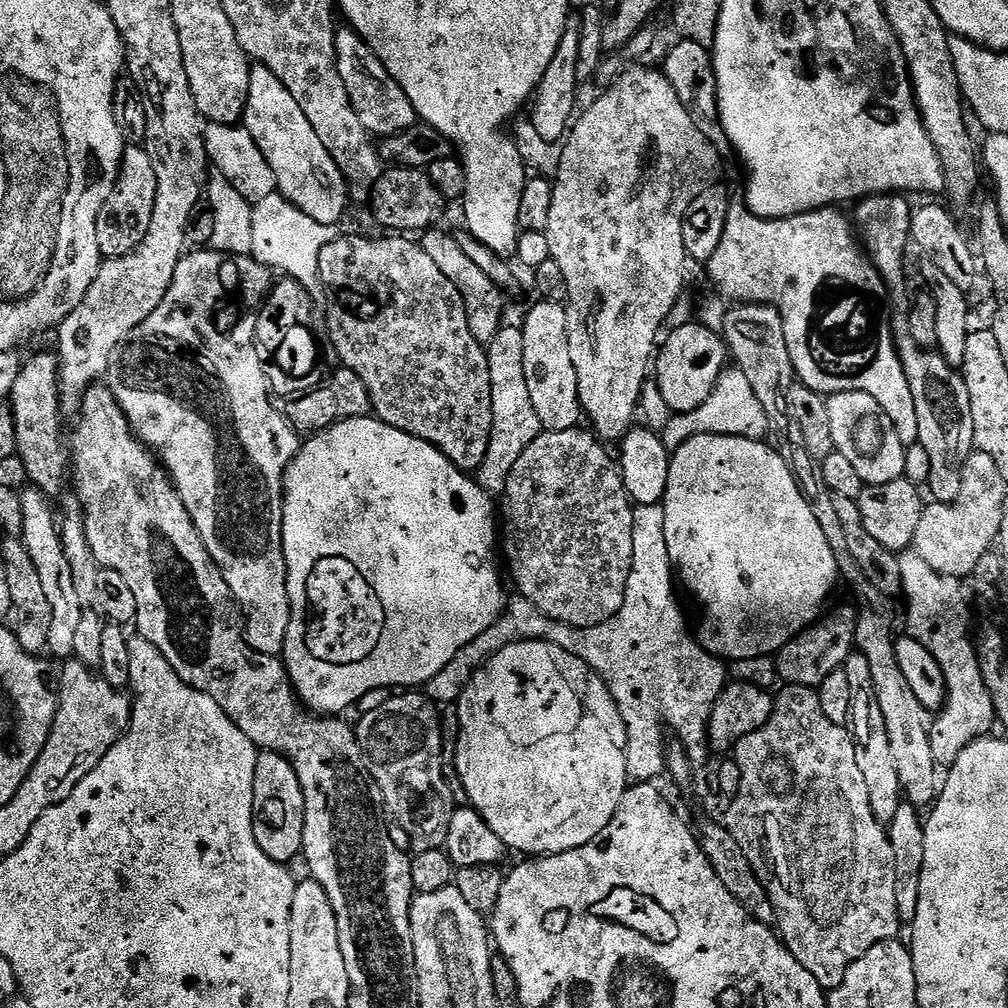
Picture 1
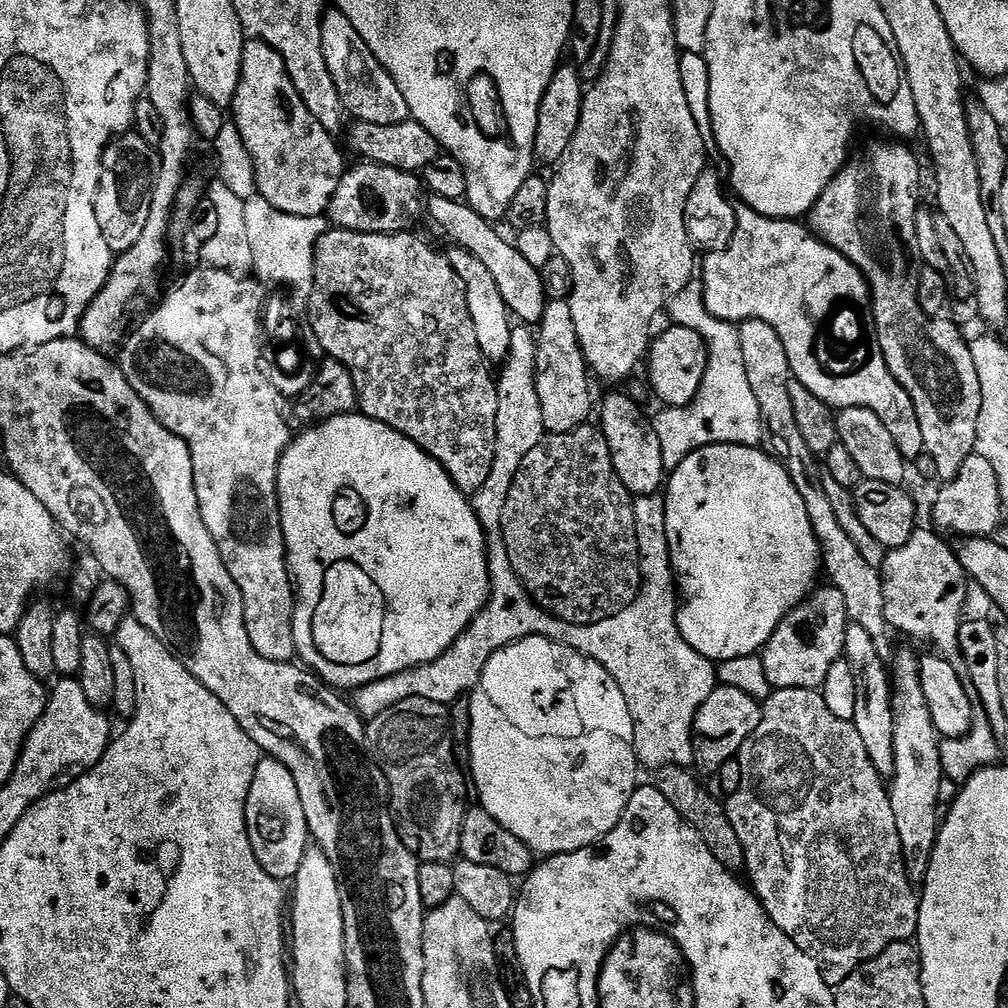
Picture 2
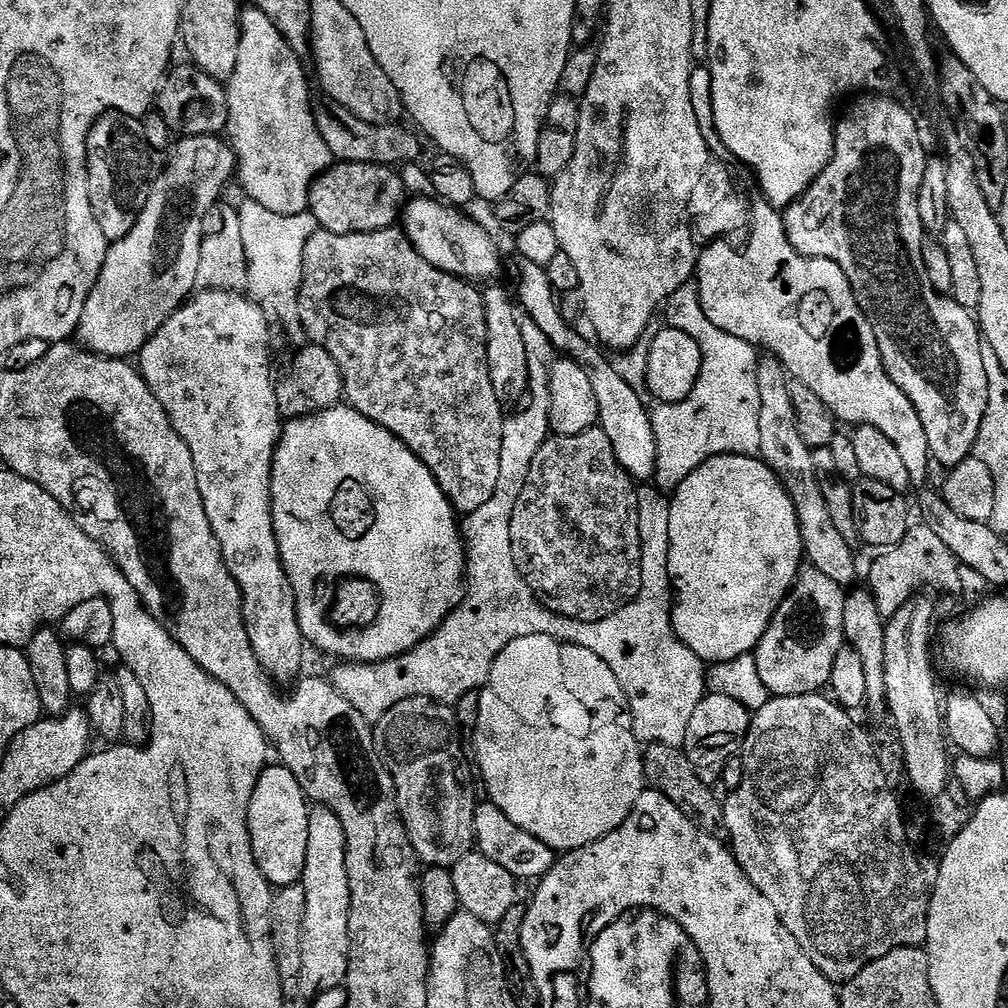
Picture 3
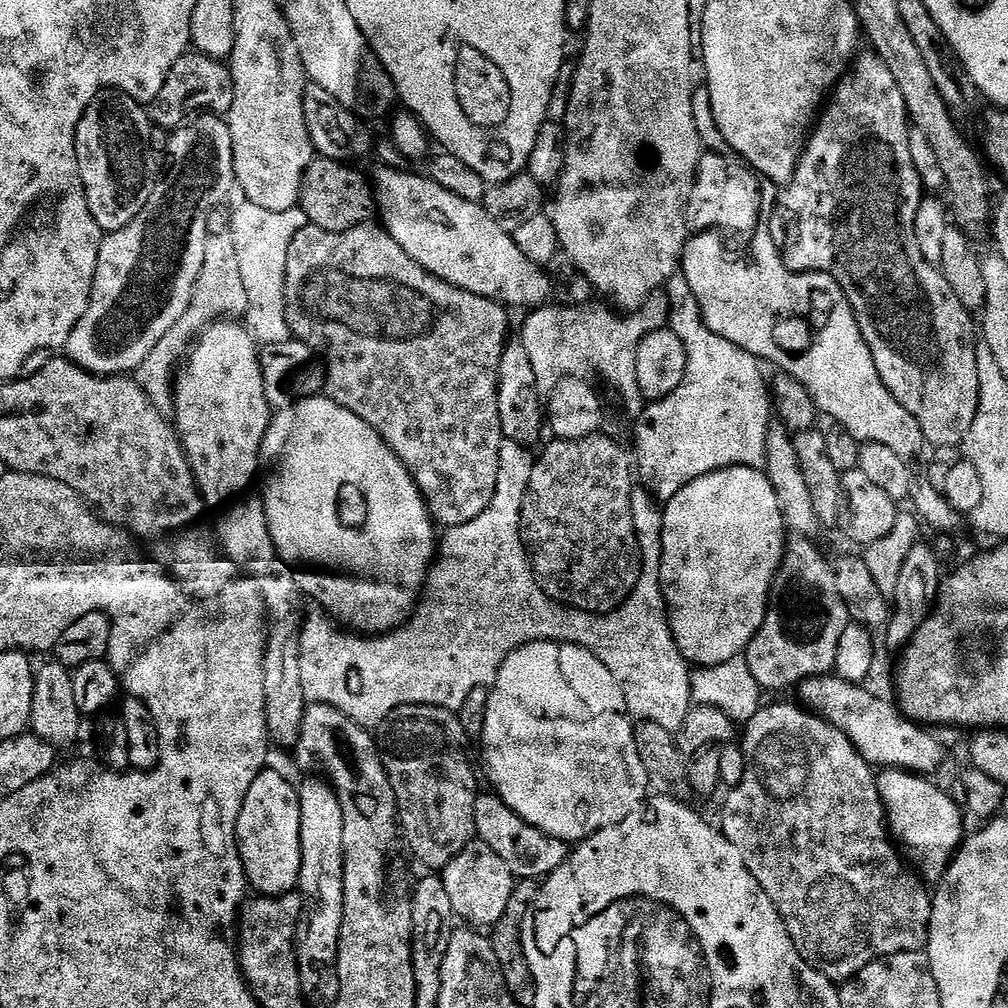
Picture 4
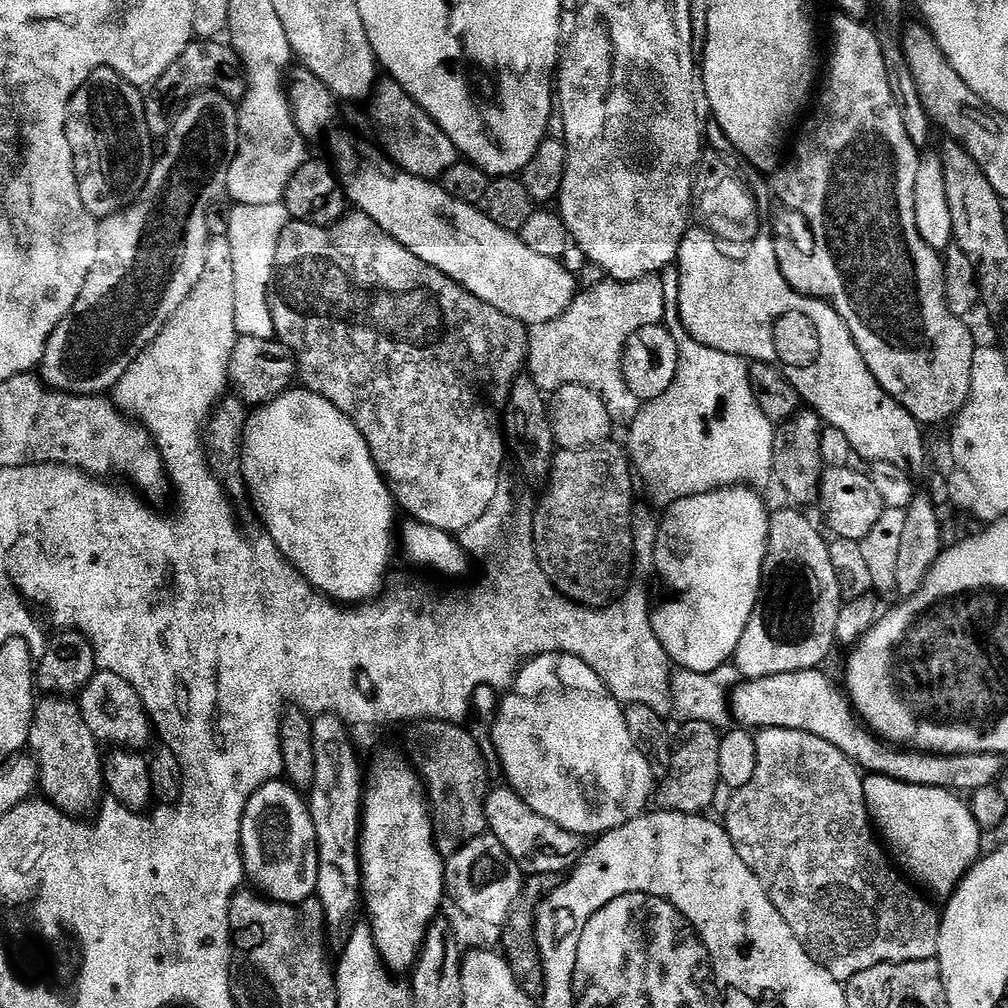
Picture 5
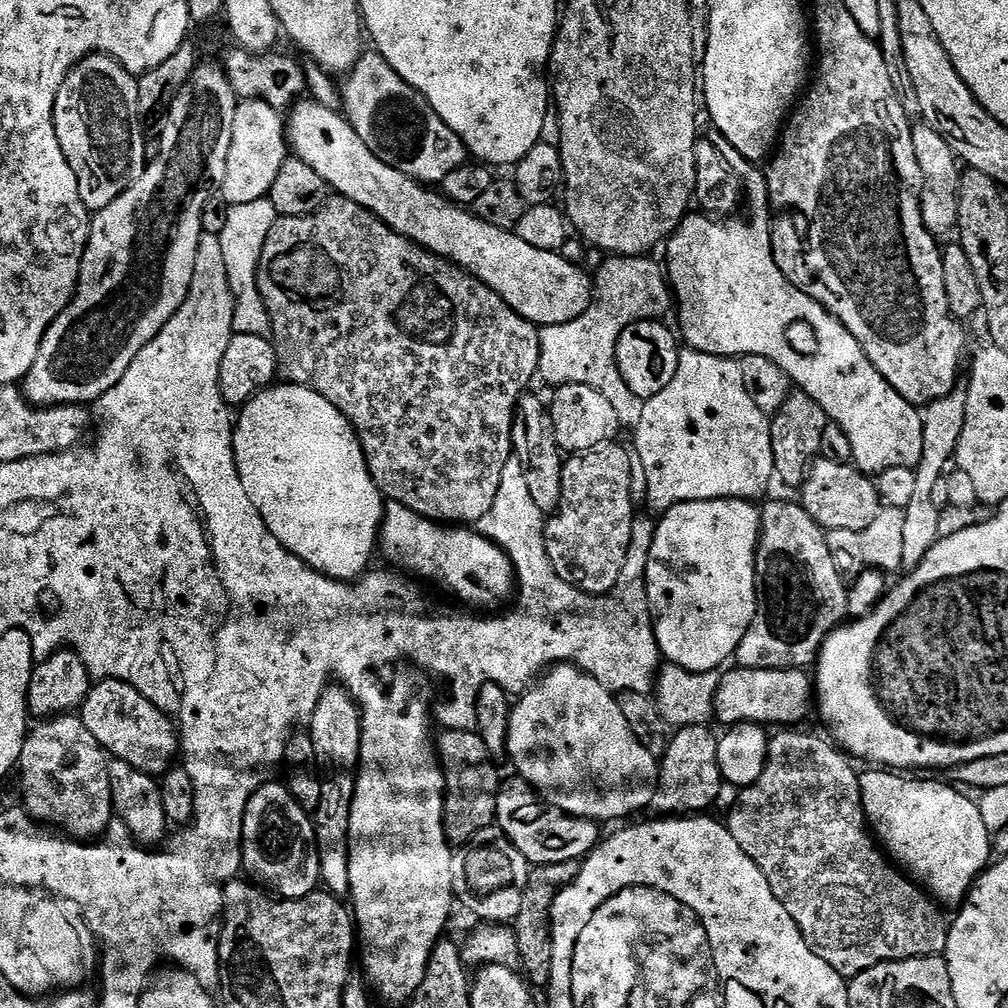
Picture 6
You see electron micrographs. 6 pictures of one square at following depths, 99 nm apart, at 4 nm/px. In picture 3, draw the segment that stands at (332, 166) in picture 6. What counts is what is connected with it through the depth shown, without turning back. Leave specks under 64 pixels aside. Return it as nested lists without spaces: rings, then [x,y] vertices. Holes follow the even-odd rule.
[[[412,198],[402,209],[402,231],[418,254],[422,254],[430,266],[469,282],[492,282],[500,272],[500,252],[484,226],[436,198]]]

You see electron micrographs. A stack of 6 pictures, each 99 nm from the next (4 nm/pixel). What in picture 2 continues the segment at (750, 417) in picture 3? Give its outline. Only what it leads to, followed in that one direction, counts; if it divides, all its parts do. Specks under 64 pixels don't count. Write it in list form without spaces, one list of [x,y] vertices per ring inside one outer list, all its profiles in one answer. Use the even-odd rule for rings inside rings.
[[[694,278],[682,286],[682,290],[678,290],[678,294],[674,294],[674,298],[668,302],[666,312],[672,315],[671,323],[675,327],[694,330],[708,347],[708,369],[696,397],[681,408],[661,407],[651,421],[662,444],[662,461],[666,468],[671,470],[678,467],[694,450],[711,444],[757,447],[761,443],[759,440],[765,439],[766,429],[760,416],[758,398],[754,398],[750,378],[746,378],[739,327],[728,320],[714,318],[714,314],[706,310],[704,281],[700,278]]]

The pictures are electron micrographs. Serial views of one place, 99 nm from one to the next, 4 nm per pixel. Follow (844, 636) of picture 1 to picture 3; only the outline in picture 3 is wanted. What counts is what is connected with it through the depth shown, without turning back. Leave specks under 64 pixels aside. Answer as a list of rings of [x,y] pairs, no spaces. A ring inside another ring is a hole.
[[[801,567],[791,592],[778,606],[754,653],[758,674],[769,694],[805,696],[829,687],[834,658],[838,658],[840,649],[846,644],[842,622],[845,595],[842,585],[826,578],[822,570]]]

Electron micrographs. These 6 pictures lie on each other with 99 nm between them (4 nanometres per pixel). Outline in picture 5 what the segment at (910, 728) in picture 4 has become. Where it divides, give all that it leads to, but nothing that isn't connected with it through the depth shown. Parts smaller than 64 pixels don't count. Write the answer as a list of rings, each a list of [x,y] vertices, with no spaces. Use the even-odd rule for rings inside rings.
[[[820,668],[798,670],[790,674],[774,674],[770,678],[744,680],[732,695],[732,718],[748,730],[786,728],[802,730],[838,746],[865,773],[889,776],[904,784],[946,788],[957,794],[973,794],[980,787],[995,785],[1005,771],[994,752],[946,752],[937,754],[923,750],[905,750],[877,736],[860,719],[845,689],[840,688]]]

